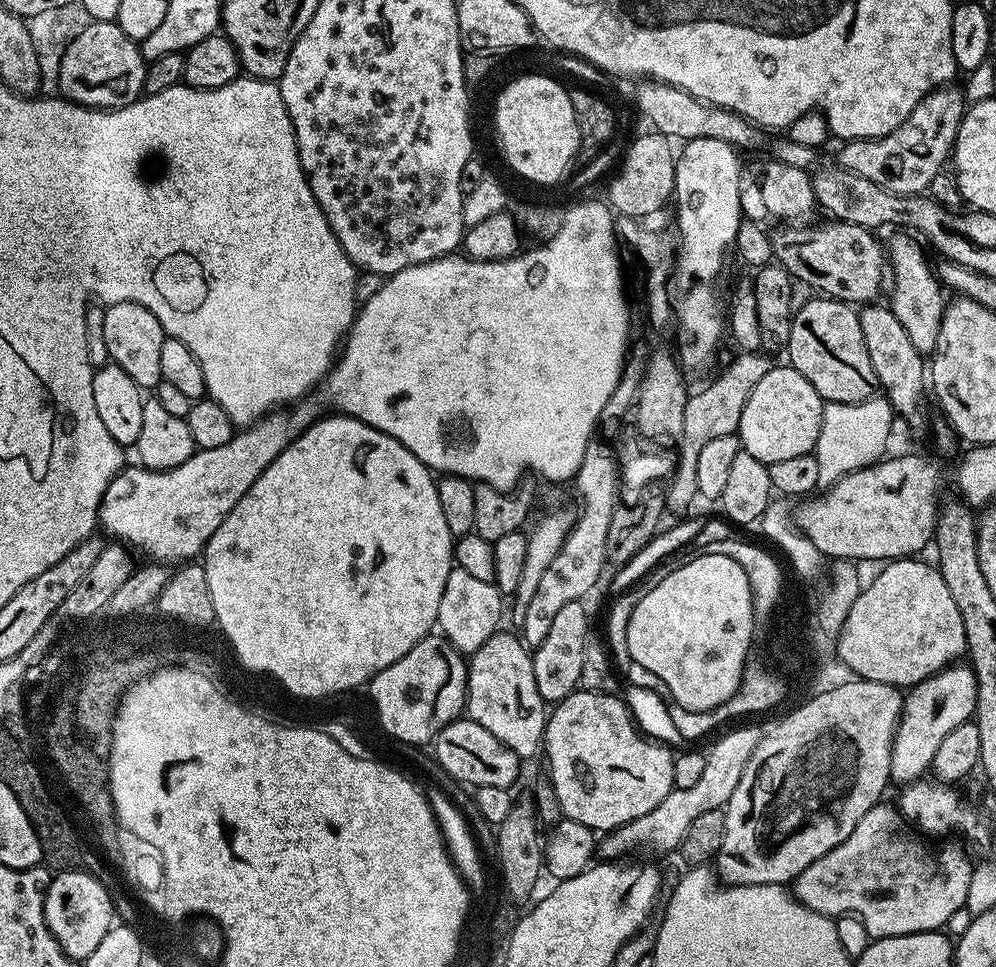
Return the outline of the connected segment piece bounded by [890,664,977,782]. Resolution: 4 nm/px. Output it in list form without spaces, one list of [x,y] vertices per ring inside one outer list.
[[[949,665],[922,683],[912,685],[904,696],[904,711],[900,713],[900,725],[892,739],[890,770],[893,781],[911,782],[923,777],[932,767],[934,753],[942,743],[942,738],[946,738],[954,726],[962,726],[962,722],[973,719],[977,678],[969,665],[962,665]]]

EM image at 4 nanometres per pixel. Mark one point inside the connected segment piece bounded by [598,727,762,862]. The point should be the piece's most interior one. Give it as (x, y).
(662, 830)

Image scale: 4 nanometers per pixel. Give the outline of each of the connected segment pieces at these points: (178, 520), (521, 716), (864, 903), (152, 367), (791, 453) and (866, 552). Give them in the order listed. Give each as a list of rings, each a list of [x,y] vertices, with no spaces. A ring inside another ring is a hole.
[[[308,398],[297,400],[291,406],[281,406],[269,412],[258,423],[247,425],[233,434],[226,446],[217,446],[214,450],[201,448],[186,458],[182,466],[174,466],[169,472],[151,472],[143,466],[126,466],[116,475],[114,482],[106,486],[106,494],[100,503],[99,527],[112,535],[109,537],[137,553],[145,552],[149,561],[164,566],[176,566],[199,557],[214,530],[222,526],[226,514],[230,514],[230,510],[242,502],[246,490],[258,482],[262,470],[266,470],[266,466],[270,466],[270,462],[274,462],[274,458],[278,458],[278,454],[282,454],[290,442],[297,440],[314,423],[313,417],[308,417],[312,412],[310,401]]]
[[[497,630],[493,636],[486,638],[478,650],[471,653],[468,665],[468,699],[466,701],[467,719],[478,722],[478,726],[486,726],[498,742],[502,742],[514,754],[521,758],[532,756],[541,751],[544,743],[544,725],[546,723],[546,703],[538,692],[538,682],[534,682],[534,666],[532,652],[523,639],[515,631]]]
[[[887,802],[875,804],[873,808],[866,810],[866,814],[862,814],[850,838],[838,842],[834,850],[810,862],[810,866],[806,866],[806,870],[802,870],[802,874],[796,876],[795,899],[810,910],[829,918],[857,916],[861,926],[872,938],[905,936],[943,929],[950,916],[966,905],[966,894],[970,890],[974,864],[973,861],[968,861],[963,846],[952,841],[955,839],[948,838],[937,843],[940,845],[933,852],[931,846],[923,839],[927,840],[909,827],[900,815],[899,807],[892,805],[891,808]]]
[[[120,298],[117,304],[104,308],[105,322],[103,323],[103,337],[106,349],[109,351],[109,361],[117,364],[134,382],[138,382],[141,390],[155,389],[162,380],[161,351],[165,340],[164,327],[158,316],[136,298]]]
[[[773,366],[766,378],[752,388],[738,429],[741,449],[767,465],[783,462],[786,458],[798,458],[798,454],[813,453],[822,429],[825,400],[806,378],[802,378],[802,374],[798,374],[798,370],[783,367]]]
[[[891,456],[881,458],[875,464],[869,464],[867,467],[854,469],[852,473],[841,477],[831,488],[823,489],[819,494],[809,495],[797,503],[800,505],[794,508],[795,526],[806,538],[810,538],[810,542],[814,542],[814,546],[818,546],[818,550],[824,557],[832,559],[833,556],[836,562],[861,562],[860,560],[880,560],[879,562],[887,562],[915,557],[917,554],[923,553],[920,551],[927,544],[929,547],[933,543],[936,535],[936,518],[942,507],[942,499],[940,500],[940,472],[924,456]]]

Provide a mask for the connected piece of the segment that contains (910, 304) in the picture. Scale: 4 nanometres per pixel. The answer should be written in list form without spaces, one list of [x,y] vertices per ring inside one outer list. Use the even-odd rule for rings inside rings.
[[[896,236],[892,240],[892,248],[890,244],[890,276],[891,279],[892,276],[896,279],[890,284],[890,307],[894,318],[902,322],[910,342],[914,342],[914,350],[922,354],[931,354],[936,349],[938,330],[942,330],[942,318],[946,307],[945,293],[933,265],[928,265],[927,254],[908,236]]]

